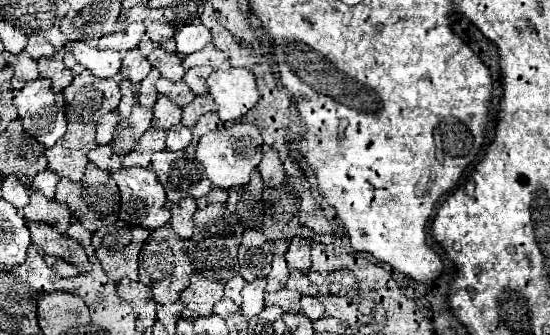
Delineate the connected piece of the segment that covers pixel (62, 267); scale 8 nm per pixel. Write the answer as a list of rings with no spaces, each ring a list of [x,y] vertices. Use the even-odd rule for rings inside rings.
[[[57,257],[53,261],[53,269],[57,269],[57,277],[61,277],[61,281],[63,281],[63,277],[73,277],[73,273],[77,273],[75,265]]]

